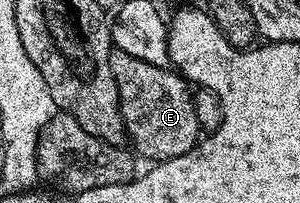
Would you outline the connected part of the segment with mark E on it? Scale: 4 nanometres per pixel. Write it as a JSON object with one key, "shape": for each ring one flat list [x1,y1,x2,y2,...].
{"shape":[[112,49,109,56,109,68,119,93,119,107,123,117,123,129,126,137,135,141,134,149,147,158,155,158,156,163,176,158,189,152,200,141,201,131,192,87,182,73,167,66,145,64,129,52]]}

